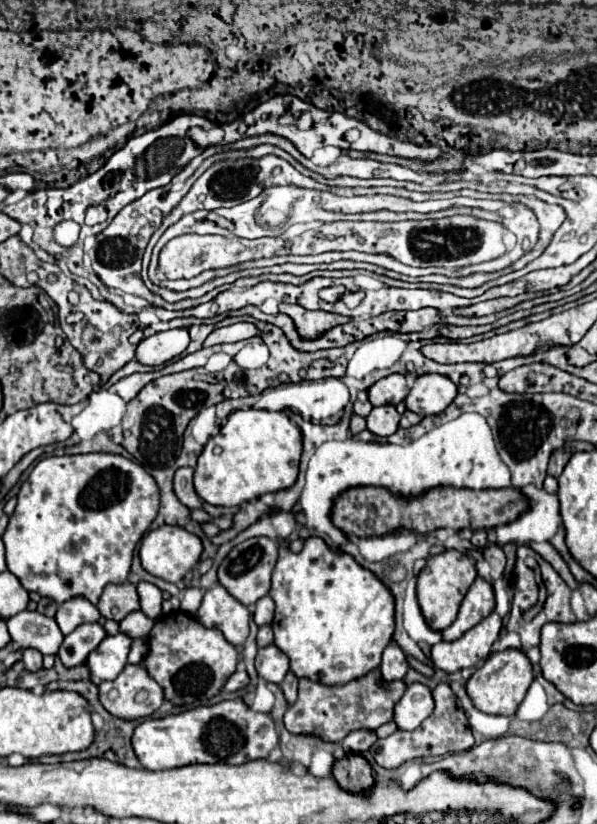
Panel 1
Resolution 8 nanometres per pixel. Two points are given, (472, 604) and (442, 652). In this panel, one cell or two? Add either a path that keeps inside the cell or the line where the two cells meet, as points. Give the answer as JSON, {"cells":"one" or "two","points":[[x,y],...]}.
{"cells":"two","points":[[442,640],[451,642],[460,639],[469,629],[475,627],[477,623],[483,621],[485,617],[488,617],[494,611]]}

